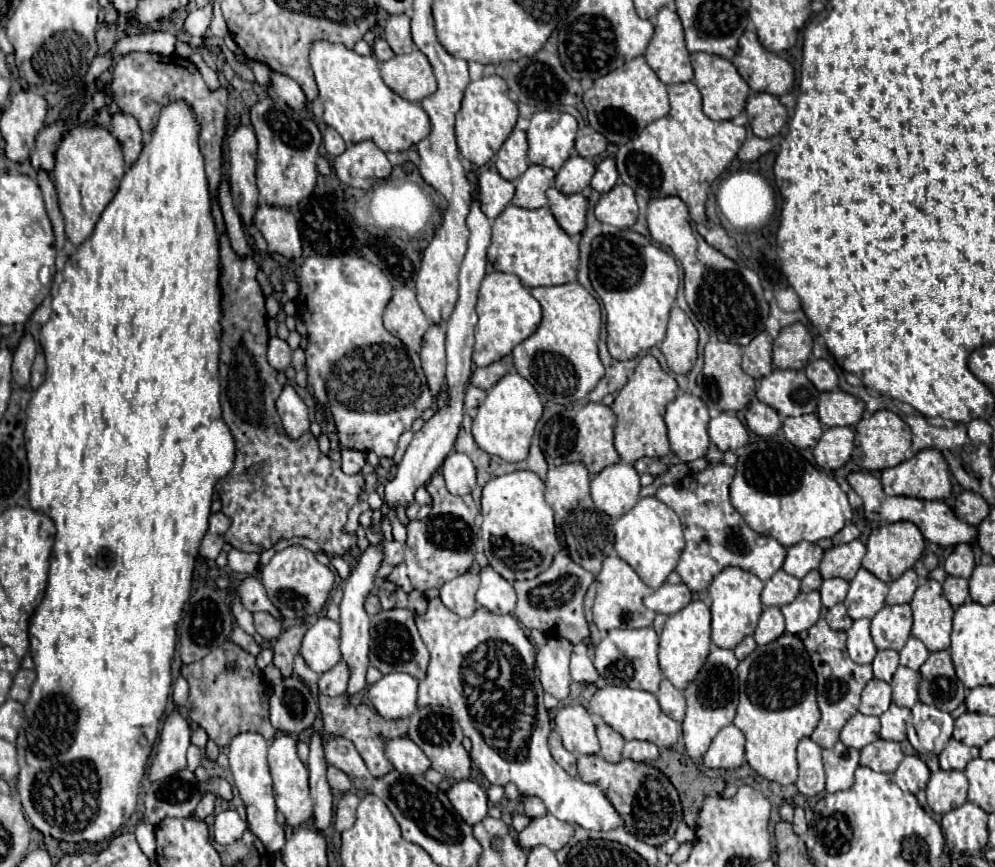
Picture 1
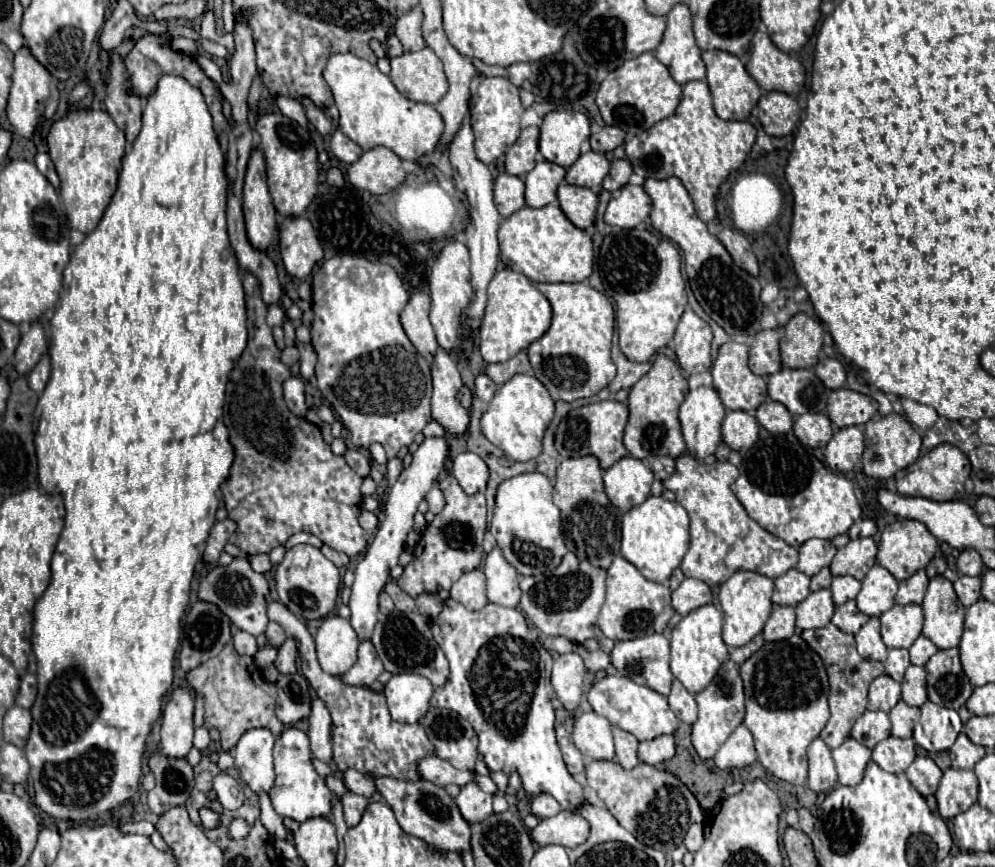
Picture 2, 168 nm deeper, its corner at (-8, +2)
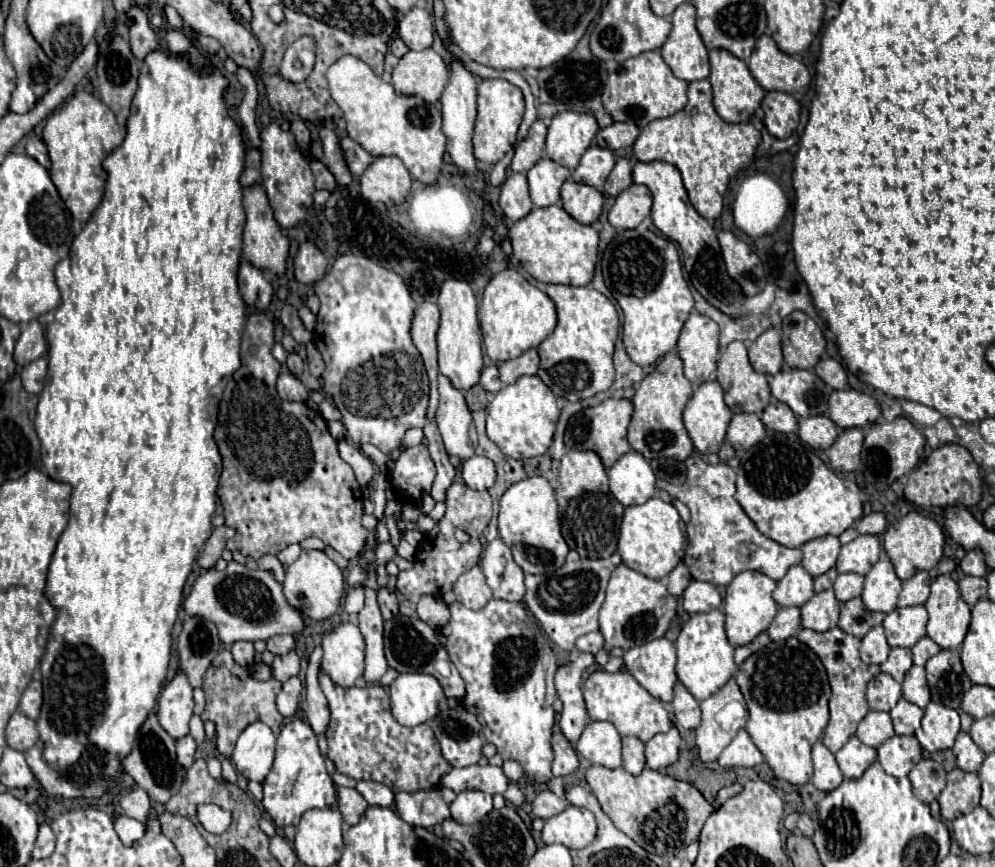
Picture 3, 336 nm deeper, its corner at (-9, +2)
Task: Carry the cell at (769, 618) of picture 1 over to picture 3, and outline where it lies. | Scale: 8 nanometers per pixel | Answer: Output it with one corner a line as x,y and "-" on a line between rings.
779,607
773,623
767,629
767,635
771,641
785,641
801,629
799,621
799,607

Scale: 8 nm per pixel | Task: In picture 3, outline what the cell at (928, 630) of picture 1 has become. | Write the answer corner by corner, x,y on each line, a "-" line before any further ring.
939,575
931,583
931,595
925,603
925,609
929,613
927,635
941,649
961,647
969,629
971,611
963,601
957,583
949,575

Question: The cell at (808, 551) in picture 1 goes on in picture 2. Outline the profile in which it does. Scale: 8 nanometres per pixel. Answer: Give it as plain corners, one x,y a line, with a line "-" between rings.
808,539
798,551
800,551
800,561
796,569
806,573
808,577
828,567
832,563
832,557
836,555
836,547
832,545
832,541
824,541
824,539

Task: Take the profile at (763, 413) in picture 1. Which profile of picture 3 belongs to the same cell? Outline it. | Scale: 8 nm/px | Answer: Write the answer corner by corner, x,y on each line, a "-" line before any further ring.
771,401
761,413
761,421
765,427
779,433
797,431
797,417
793,415
793,411
789,411
789,407
785,407
785,403

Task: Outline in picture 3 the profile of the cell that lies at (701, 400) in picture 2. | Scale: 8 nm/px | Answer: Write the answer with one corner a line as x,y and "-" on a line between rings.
705,381
697,387
683,411
685,429
701,455
717,453
725,441
725,431
731,421
731,411
725,407
723,391
717,381

